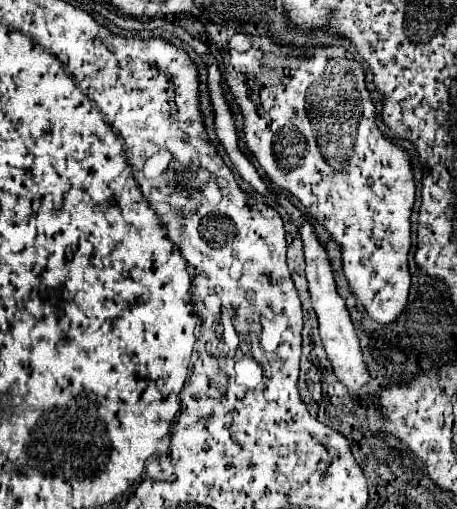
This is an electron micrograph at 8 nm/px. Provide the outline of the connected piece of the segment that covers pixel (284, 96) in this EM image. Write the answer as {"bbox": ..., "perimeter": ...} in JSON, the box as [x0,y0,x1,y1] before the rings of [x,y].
{"bbox":[211,29,415,325],"perimeter":[[[221,29],[219,33],[211,33],[211,39],[215,43],[221,45],[221,51],[225,53],[227,59],[227,73],[225,81],[229,87],[229,93],[233,95],[237,107],[241,109],[243,115],[243,139],[245,139],[245,147],[251,151],[251,155],[257,159],[257,163],[261,165],[261,169],[265,171],[265,175],[269,177],[269,181],[279,187],[289,191],[301,205],[305,205],[305,209],[309,211],[309,215],[313,219],[317,219],[319,225],[323,225],[329,235],[335,239],[335,243],[341,245],[341,259],[343,259],[343,273],[349,281],[349,289],[353,293],[353,297],[357,299],[357,303],[361,303],[365,307],[365,311],[369,313],[369,317],[373,321],[377,321],[379,325],[389,325],[393,323],[403,309],[407,307],[407,299],[409,299],[409,287],[411,287],[411,275],[407,271],[407,253],[411,249],[411,229],[409,229],[409,215],[411,215],[411,207],[415,201],[415,183],[413,183],[413,173],[411,173],[411,163],[409,163],[409,155],[393,145],[391,141],[387,141],[381,131],[375,125],[375,107],[371,103],[371,95],[365,87],[365,77],[363,77],[363,69],[351,61],[353,57],[349,57],[347,49],[343,47],[305,47],[309,51],[303,51],[305,55],[309,55],[305,61],[299,61],[299,49],[287,49],[287,47],[279,47],[275,45],[269,37],[251,37],[251,47],[247,51],[227,51],[227,41],[229,35]]]}

